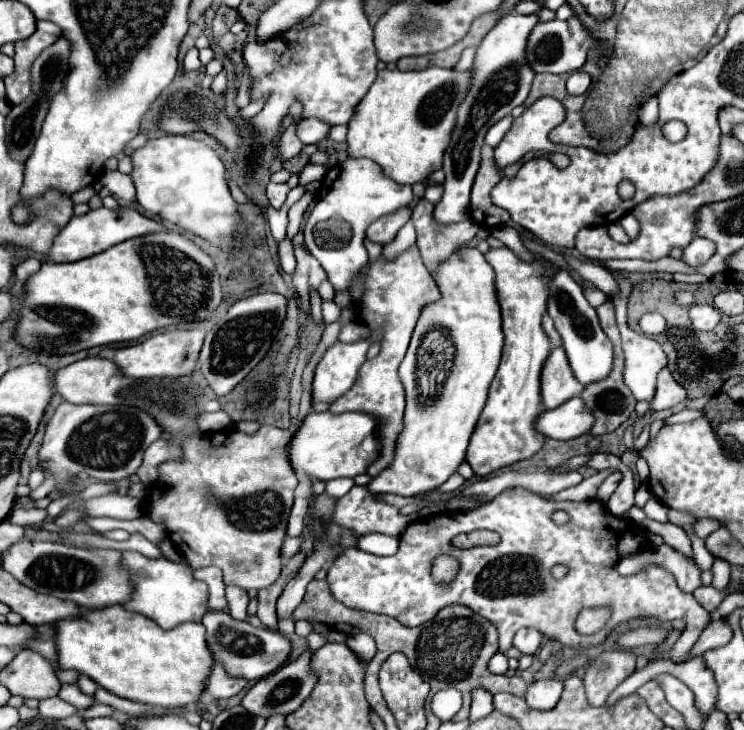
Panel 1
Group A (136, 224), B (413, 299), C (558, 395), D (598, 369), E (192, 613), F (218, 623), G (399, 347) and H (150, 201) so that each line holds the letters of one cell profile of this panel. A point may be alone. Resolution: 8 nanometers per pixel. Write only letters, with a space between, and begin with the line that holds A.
A
B G
C
D
E
F
H

